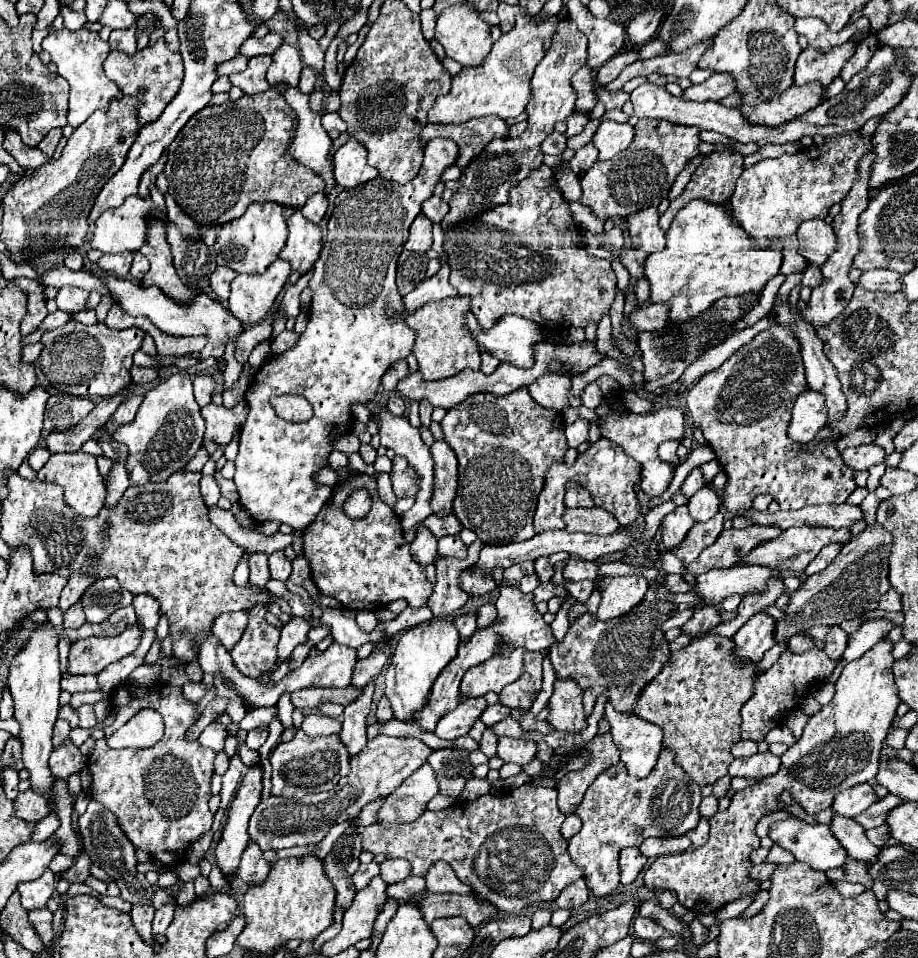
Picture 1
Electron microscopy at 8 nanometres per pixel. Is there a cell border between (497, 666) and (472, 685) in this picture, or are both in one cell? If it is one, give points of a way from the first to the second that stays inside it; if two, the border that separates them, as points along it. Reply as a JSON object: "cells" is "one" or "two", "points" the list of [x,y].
{"cells":"one","points":[[486,678]]}

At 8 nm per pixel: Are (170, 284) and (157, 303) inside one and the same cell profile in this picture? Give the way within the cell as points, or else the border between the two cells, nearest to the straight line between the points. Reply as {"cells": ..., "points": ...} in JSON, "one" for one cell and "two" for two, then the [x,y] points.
{"cells":"two","points":[[139,282],[146,289],[150,287],[160,288],[164,295],[169,296],[171,300],[174,300],[181,306],[186,306],[193,300]]}

